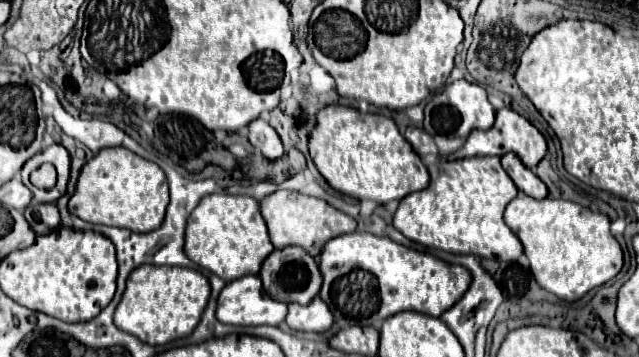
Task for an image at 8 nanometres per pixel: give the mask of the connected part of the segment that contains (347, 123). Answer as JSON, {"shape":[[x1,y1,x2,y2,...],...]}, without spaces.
{"shape":[[339,104,321,108,309,136,309,152,331,188,359,200,387,204,429,184,429,172,419,154,413,152,413,146,401,136,395,122,381,114,363,116,359,110]]}

